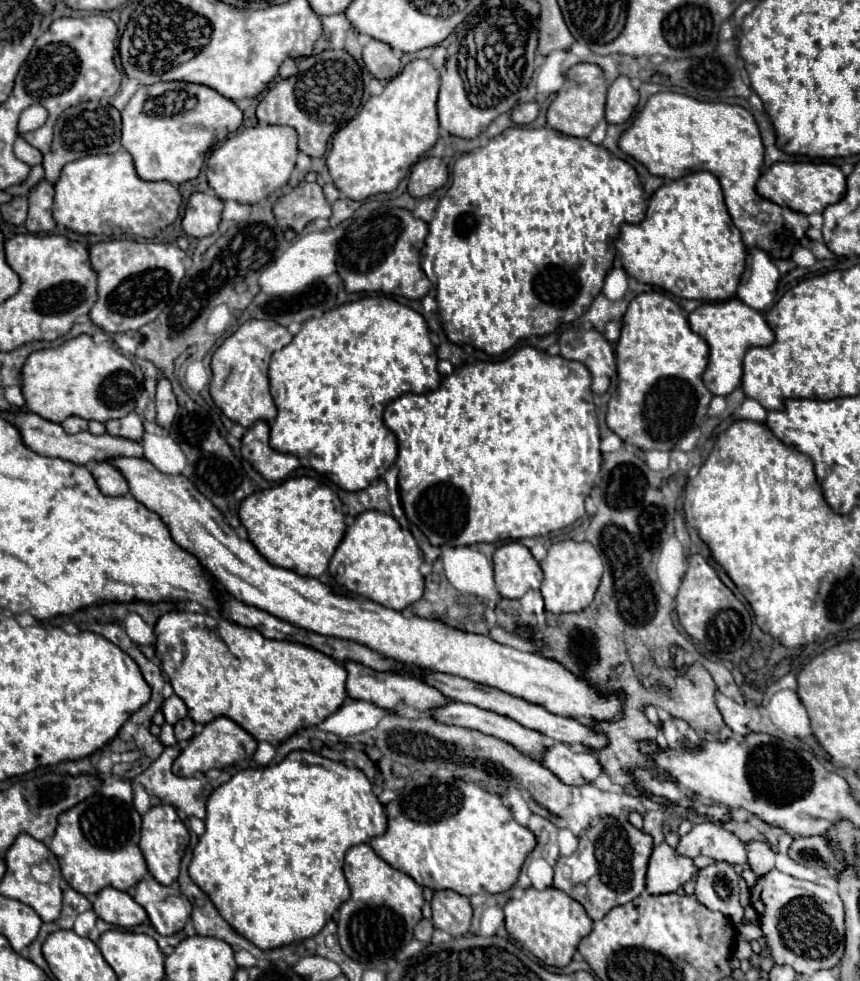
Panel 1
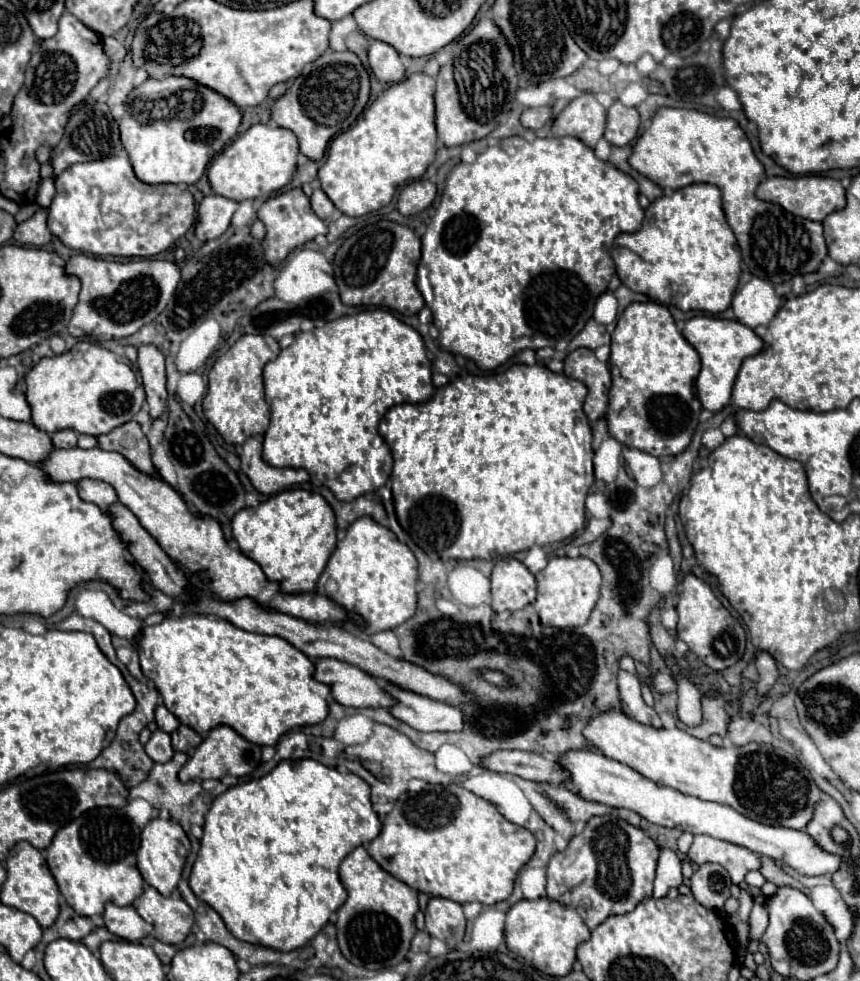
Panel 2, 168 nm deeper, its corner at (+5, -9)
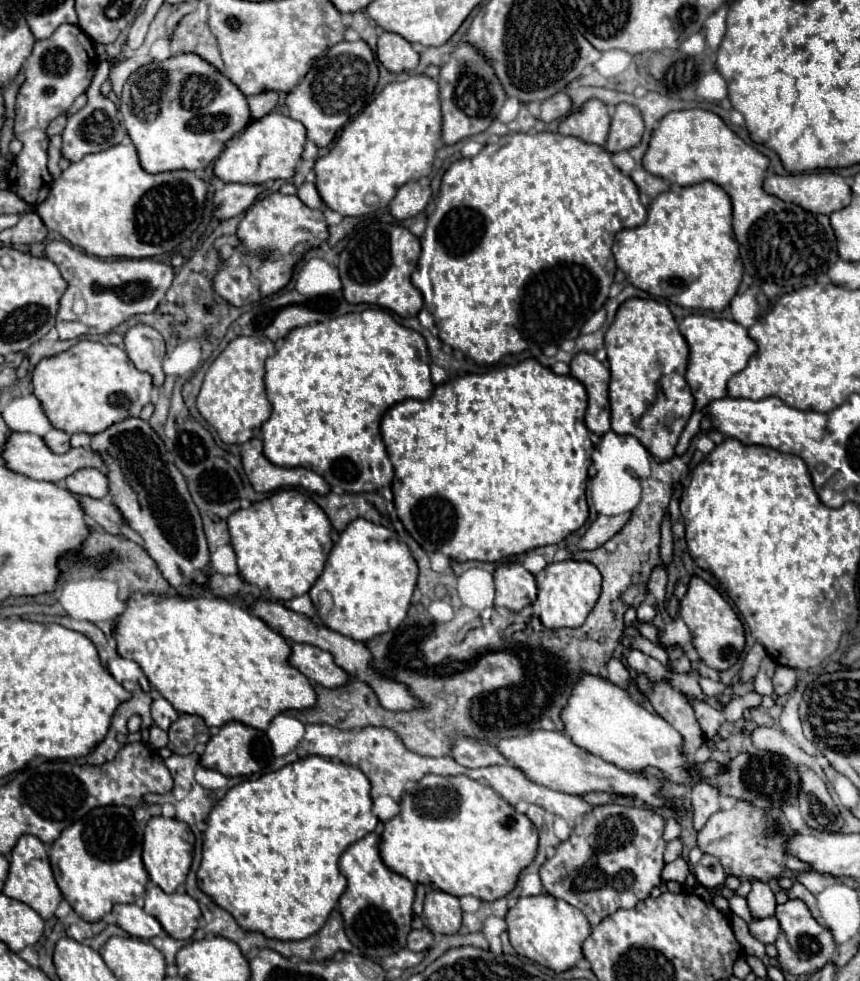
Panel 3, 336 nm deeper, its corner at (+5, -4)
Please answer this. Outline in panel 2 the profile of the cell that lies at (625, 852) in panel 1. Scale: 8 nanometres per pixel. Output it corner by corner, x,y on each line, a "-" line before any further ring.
616,816
590,818
584,832
574,836
564,852
556,852
546,868
548,898
574,908
594,930
612,914
626,914
640,900
652,896
658,846
642,830

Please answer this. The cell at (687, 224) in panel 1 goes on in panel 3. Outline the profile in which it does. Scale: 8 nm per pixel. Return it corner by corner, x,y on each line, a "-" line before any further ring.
704,181
690,187
672,187
660,193
648,207
648,221
636,229
622,229
616,233
616,243
612,247
618,269
626,275
626,281
652,297
668,299
680,307
722,311
730,305
742,281
742,261
738,243
732,231
732,203
726,191

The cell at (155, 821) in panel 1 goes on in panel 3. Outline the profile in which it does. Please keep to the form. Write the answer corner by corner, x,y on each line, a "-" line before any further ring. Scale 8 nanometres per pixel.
152,817
148,821
144,831
142,859
150,879
158,887
162,887
164,893
174,893
178,885
186,881
186,875
192,865
192,849
194,849
194,833
186,823
178,819
166,819
166,817

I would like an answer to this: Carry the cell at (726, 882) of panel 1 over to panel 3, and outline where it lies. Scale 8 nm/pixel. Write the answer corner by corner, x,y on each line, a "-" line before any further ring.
702,855
702,859
694,865
694,875
696,875
698,883
706,889
714,889
720,883
724,883
724,879
726,879
724,867
712,855

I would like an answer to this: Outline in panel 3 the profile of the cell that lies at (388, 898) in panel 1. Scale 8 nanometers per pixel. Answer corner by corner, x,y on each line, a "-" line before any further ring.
368,833
364,839
352,843
340,857
340,873
348,881
348,887
340,897
340,913
346,935
354,947
370,959
382,959
406,947
406,937
412,929
414,883
382,863
380,835

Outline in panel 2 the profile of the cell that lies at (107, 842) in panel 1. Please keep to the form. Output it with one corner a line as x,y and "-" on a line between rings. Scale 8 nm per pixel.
94,808
66,824
46,850
46,862
66,902
82,916
102,914
106,902
130,906
142,894
142,874
136,868
140,828
116,808

